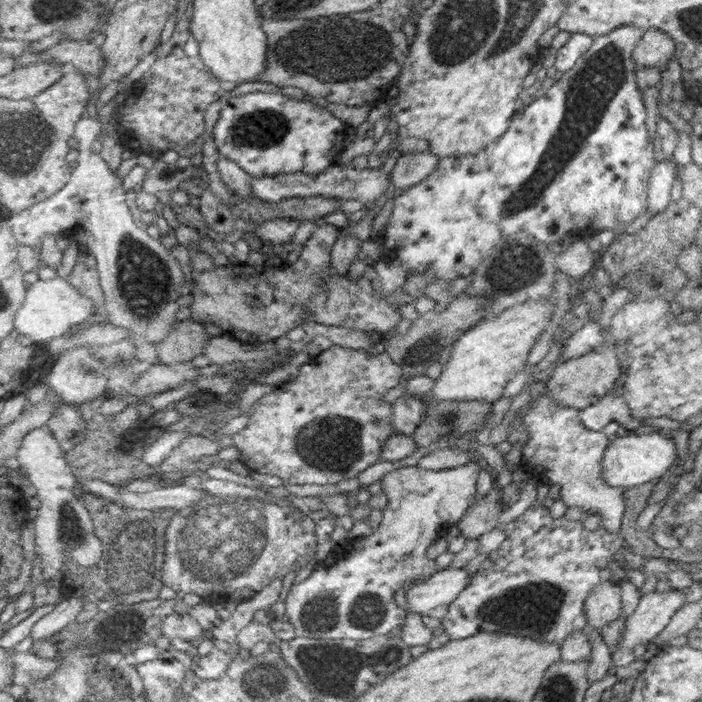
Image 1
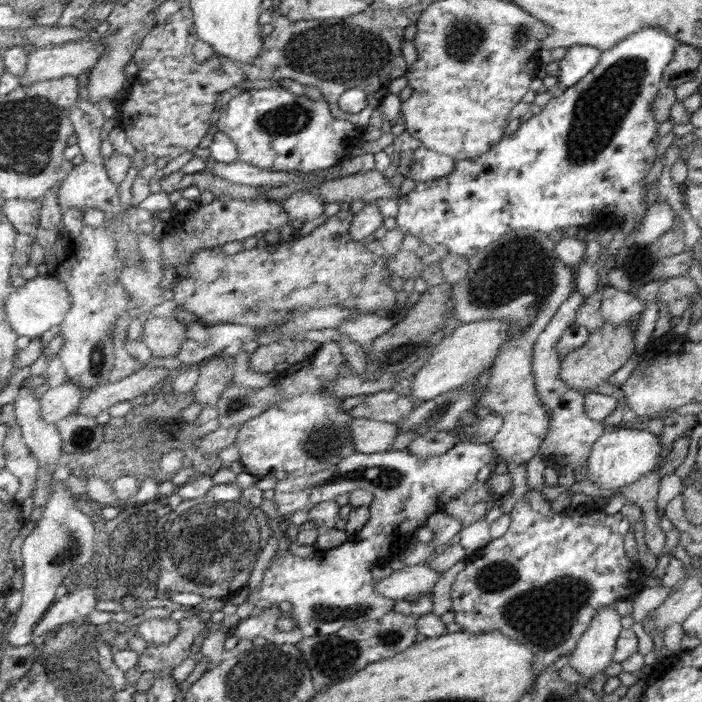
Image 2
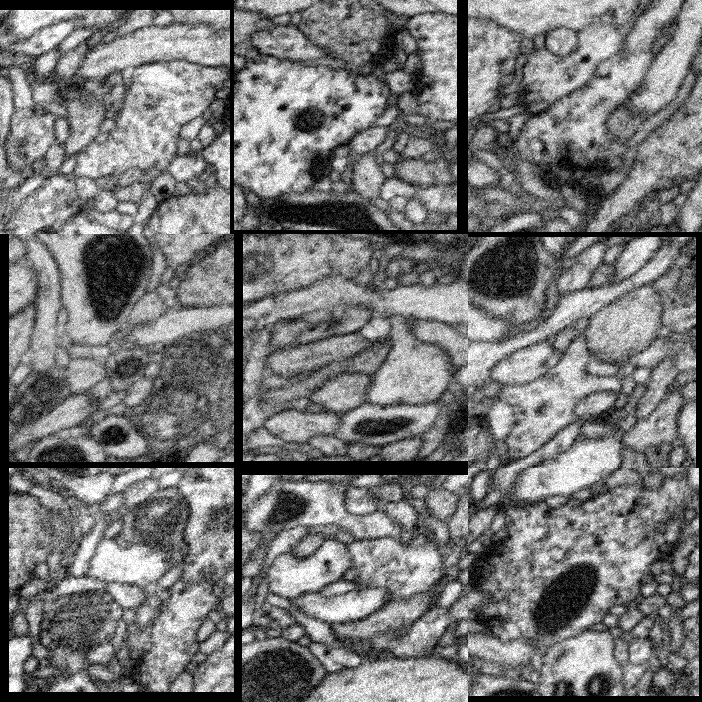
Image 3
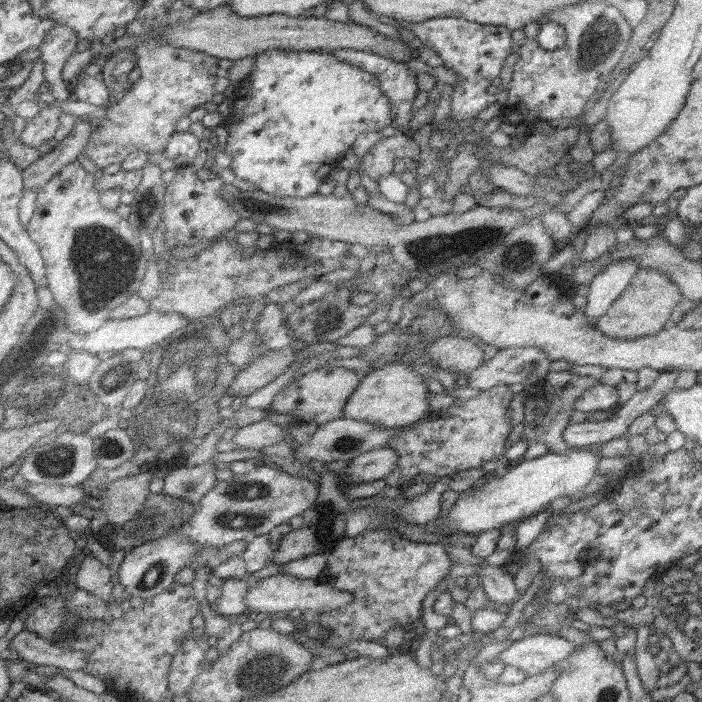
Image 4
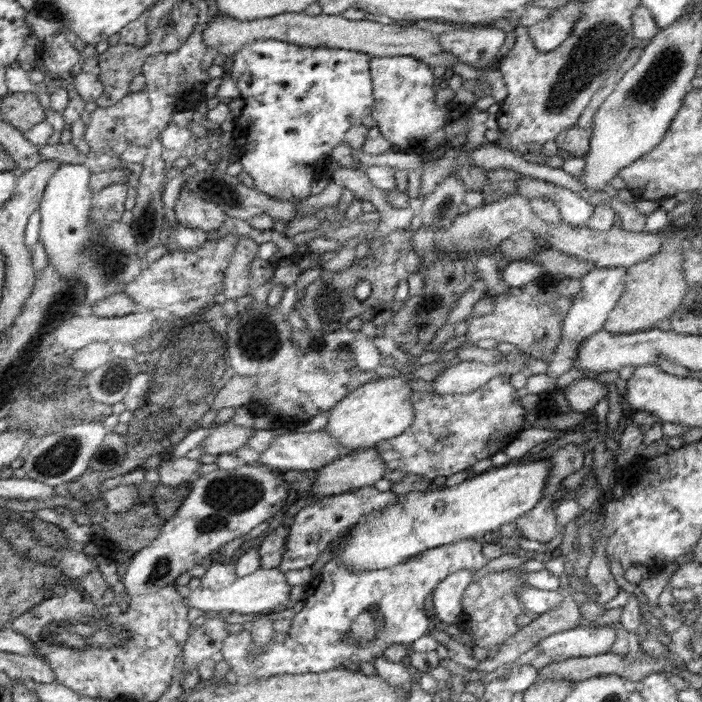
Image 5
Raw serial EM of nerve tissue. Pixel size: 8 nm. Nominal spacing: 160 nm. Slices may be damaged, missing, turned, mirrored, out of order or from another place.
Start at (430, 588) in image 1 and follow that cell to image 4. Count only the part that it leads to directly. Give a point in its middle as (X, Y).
(280, 593)

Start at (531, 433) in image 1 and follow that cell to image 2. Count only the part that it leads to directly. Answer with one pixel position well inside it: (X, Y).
(572, 434)

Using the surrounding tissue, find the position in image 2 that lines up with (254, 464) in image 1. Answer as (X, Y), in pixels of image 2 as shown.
(241, 465)

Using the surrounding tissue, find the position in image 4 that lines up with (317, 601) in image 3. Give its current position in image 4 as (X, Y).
(310, 594)

